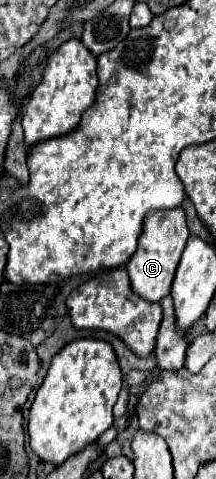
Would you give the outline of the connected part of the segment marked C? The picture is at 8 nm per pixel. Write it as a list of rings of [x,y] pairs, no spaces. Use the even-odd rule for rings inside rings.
[[[172,208],[172,210],[152,210],[146,214],[144,218],[144,230],[138,238],[138,250],[134,252],[134,256],[128,262],[128,274],[130,274],[130,282],[132,282],[132,290],[150,300],[150,302],[158,302],[164,296],[170,294],[172,288],[172,280],[176,274],[176,266],[180,262],[182,250],[186,246],[190,232],[186,226],[186,214],[184,208]]]

